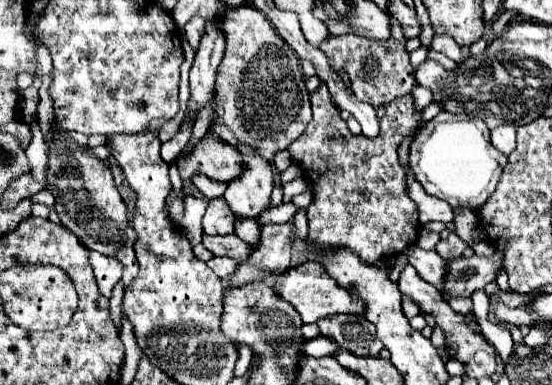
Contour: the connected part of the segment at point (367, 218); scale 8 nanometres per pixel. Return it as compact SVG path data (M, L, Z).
M320 82L318 90L312 92L310 102L312 102L312 112L314 112L314 114L312 114L312 120L310 120L310 124L306 126L304 134L288 146L290 160L302 170L304 178L312 184L312 192L314 192L314 200L312 200L312 204L306 208L306 212L308 212L308 228L310 228L310 232L308 232L310 242L316 244L316 246L348 246L348 248L352 248L352 250L354 250L364 262L370 262L370 264L378 262L380 258L390 258L390 256L400 254L406 246L410 246L410 244L416 242L416 238L418 238L418 230L420 230L420 222L418 222L418 206L416 206L416 202L408 196L406 170L400 166L400 154L398 154L398 148L400 148L402 140L408 138L408 136L416 130L418 124L422 124L422 110L416 110L416 108L414 108L414 98L412 98L412 94L406 94L406 96L402 96L402 98L398 98L398 100L394 100L394 102L390 102L390 104L386 106L386 114L384 114L382 120L380 120L380 134L378 134L376 138L364 138L362 134L360 134L360 136L354 136L354 134L346 128L346 122L342 120L340 110L338 110L336 104L332 102L332 96L330 96L330 90L328 90L326 82Z

